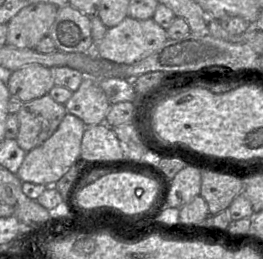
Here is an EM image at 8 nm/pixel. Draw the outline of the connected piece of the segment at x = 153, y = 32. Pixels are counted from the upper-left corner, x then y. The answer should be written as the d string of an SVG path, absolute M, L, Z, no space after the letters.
M127 16L120 24L106 31L104 38L92 52L103 60L119 65L131 65L152 55L166 41L166 30L153 19L137 20Z

